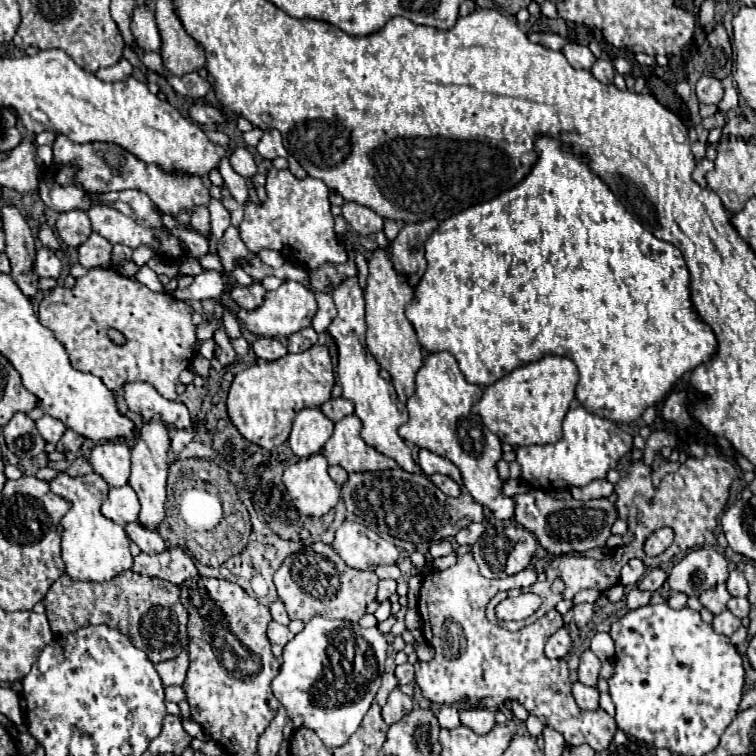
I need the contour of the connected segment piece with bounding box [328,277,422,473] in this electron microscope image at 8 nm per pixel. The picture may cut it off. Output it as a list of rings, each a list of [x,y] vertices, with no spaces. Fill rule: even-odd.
[[[358,277],[344,279],[340,281],[340,285],[330,287],[330,297],[334,299],[338,309],[338,315],[328,325],[328,333],[334,339],[338,349],[338,379],[344,389],[344,397],[354,403],[356,407],[354,413],[362,421],[362,439],[382,455],[392,457],[408,473],[422,473],[420,467],[412,461],[408,445],[398,435],[398,427],[408,421],[406,405],[398,401],[392,383],[380,377],[380,363],[376,363],[376,359],[370,353],[366,353],[366,347],[364,347],[364,333],[366,333],[364,293],[358,283]]]

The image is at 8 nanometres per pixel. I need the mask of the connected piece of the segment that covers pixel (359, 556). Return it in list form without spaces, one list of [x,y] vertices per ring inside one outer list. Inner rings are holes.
[[[344,521],[340,525],[332,549],[354,569],[372,569],[382,563],[392,565],[398,559],[398,551],[392,543],[356,521]]]

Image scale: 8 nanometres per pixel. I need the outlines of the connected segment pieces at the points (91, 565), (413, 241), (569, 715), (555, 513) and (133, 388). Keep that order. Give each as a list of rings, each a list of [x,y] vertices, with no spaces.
[[[58,473],[50,483],[50,491],[70,501],[70,509],[60,521],[64,527],[62,535],[62,559],[66,563],[66,573],[78,581],[106,581],[118,573],[132,567],[132,555],[128,551],[128,535],[122,525],[112,523],[100,513],[102,501],[108,497],[108,483],[96,475],[70,477],[68,473]]]
[[[428,219],[422,223],[404,223],[400,227],[398,237],[390,243],[392,261],[400,273],[408,275],[410,285],[418,285],[426,271],[424,243],[436,227],[438,227],[436,219]]]
[[[472,553],[458,557],[458,563],[444,571],[430,571],[422,579],[420,615],[422,633],[434,647],[436,655],[428,663],[416,663],[416,683],[424,697],[436,703],[470,703],[468,707],[498,708],[506,699],[520,701],[544,725],[564,735],[568,747],[588,743],[596,753],[604,751],[618,731],[614,717],[606,711],[584,711],[572,697],[568,665],[564,659],[550,661],[544,657],[546,639],[562,627],[558,611],[550,611],[520,631],[502,629],[486,619],[486,605],[500,589],[524,587],[536,581],[536,573],[528,567],[516,577],[486,579],[480,575]]]
[[[532,489],[528,493],[520,493],[512,497],[516,503],[516,521],[532,531],[538,543],[548,553],[568,553],[568,551],[590,551],[594,547],[604,547],[606,539],[610,537],[610,527],[616,521],[614,505],[608,499],[590,499],[590,501],[576,501],[576,499],[554,499],[552,495]]]
[[[132,381],[122,387],[122,395],[132,413],[142,415],[146,421],[162,421],[166,425],[174,425],[176,429],[192,427],[188,409],[184,403],[164,399],[150,383]]]

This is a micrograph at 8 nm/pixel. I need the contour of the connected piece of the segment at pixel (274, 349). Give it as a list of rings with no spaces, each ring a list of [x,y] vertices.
[[[266,337],[256,339],[252,349],[264,361],[276,361],[276,359],[280,359],[280,357],[284,357],[288,353],[286,347],[278,339],[266,339]]]

